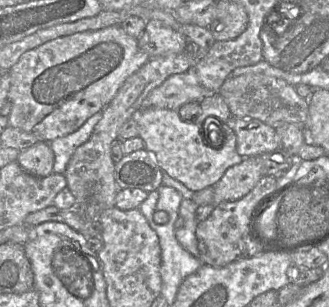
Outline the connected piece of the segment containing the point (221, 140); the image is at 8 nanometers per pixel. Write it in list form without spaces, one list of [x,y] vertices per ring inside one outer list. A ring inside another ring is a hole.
[[[144,108],[144,109],[140,110],[132,119],[135,119],[135,122],[137,123],[139,137],[144,141],[145,149],[153,156],[153,158],[157,162],[160,169],[162,171],[164,171],[165,173],[167,173],[170,177],[172,177],[172,178],[178,180],[179,182],[181,182],[182,184],[184,184],[189,190],[193,191],[193,192],[200,191],[207,187],[212,187],[214,184],[216,184],[221,179],[221,177],[223,176],[223,174],[229,167],[239,164],[244,159],[236,151],[237,139],[236,139],[235,132],[231,128],[231,123],[220,124],[220,126],[223,129],[220,129],[219,136],[218,136],[217,128],[215,128],[213,125],[210,125],[209,129],[212,129],[211,127],[213,127],[213,130],[214,130],[214,131],[210,131],[210,132],[213,132],[213,135],[210,136],[210,132],[208,132],[209,137],[207,137],[206,135],[202,136],[197,124],[183,121],[180,118],[180,116],[178,115],[177,111],[175,111],[175,110],[170,110],[170,109],[165,109],[165,108]]]

